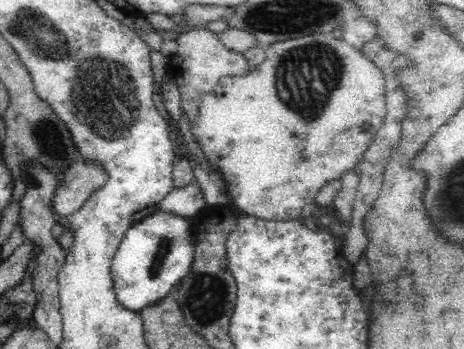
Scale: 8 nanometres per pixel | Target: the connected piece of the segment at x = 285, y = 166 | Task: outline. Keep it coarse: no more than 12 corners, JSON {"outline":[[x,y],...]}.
{"outline":[[331,33],[265,47],[190,131],[235,211],[296,218],[362,162],[384,74]]}

